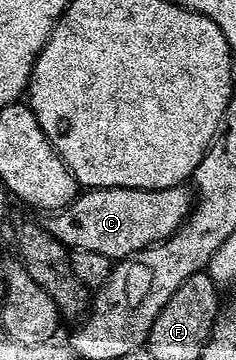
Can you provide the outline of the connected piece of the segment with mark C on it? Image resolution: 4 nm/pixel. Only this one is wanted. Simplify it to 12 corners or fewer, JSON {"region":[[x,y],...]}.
{"region":[[185,186],[97,187],[42,224],[117,261],[190,214]]}

